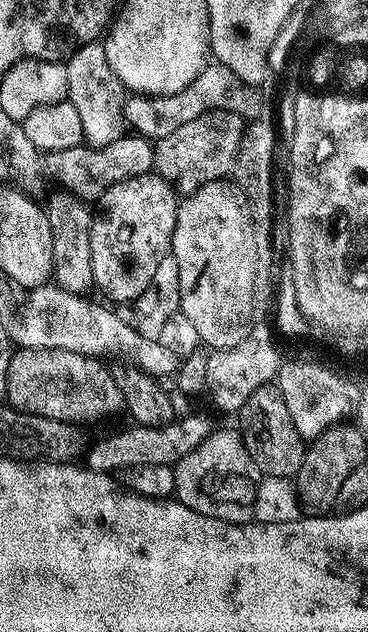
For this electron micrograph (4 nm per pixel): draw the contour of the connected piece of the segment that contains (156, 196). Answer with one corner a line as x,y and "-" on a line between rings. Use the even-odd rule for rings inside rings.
155,174
126,178
100,195
92,217
90,258
94,258
94,285
112,300
131,302
150,286
158,262
169,255
176,225
178,193

